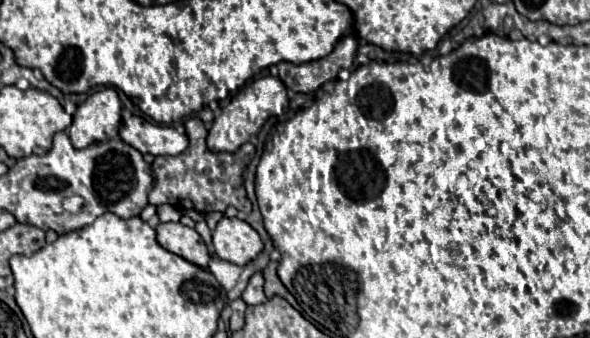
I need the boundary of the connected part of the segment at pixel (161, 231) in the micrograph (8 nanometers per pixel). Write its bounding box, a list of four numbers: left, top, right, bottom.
[156,222,208,268]

